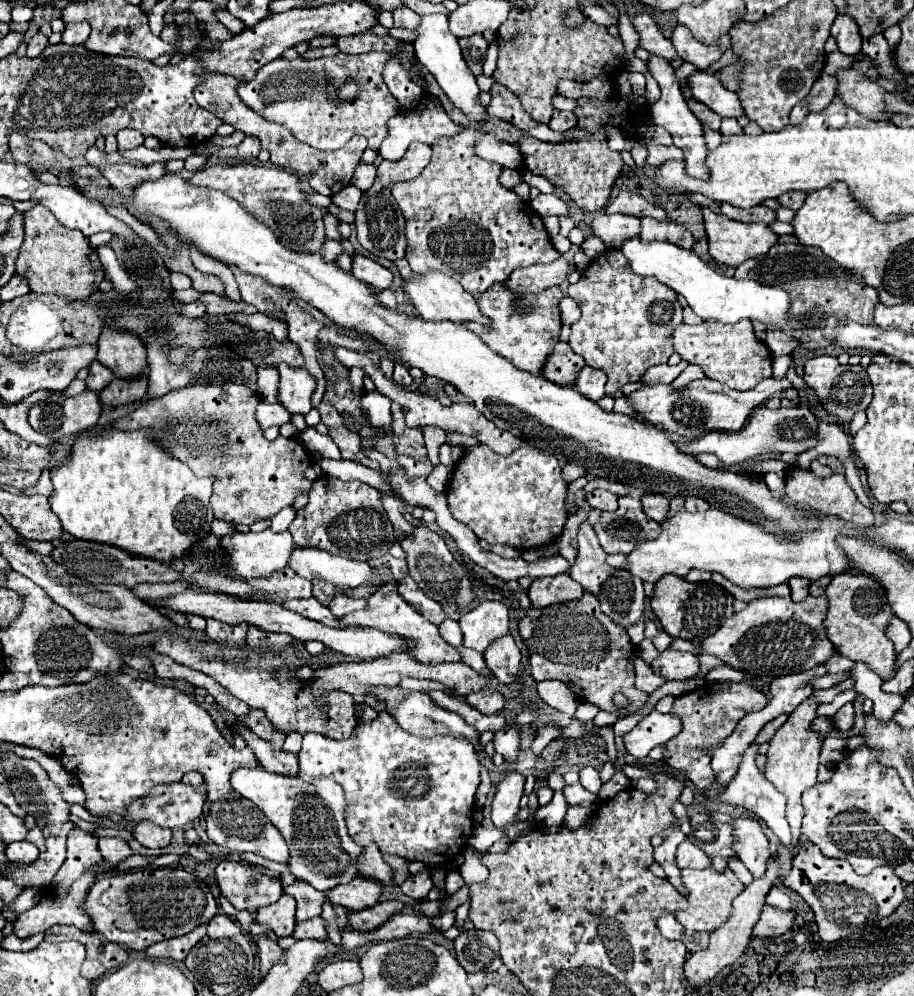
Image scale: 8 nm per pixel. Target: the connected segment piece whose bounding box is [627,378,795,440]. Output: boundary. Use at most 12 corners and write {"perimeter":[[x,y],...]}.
{"perimeter":[[703,378],[643,386],[643,420],[693,440],[741,430],[753,408],[795,386],[765,378],[739,392]]}

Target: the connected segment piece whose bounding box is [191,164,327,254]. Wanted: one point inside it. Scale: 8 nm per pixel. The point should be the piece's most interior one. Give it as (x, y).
(274, 196)

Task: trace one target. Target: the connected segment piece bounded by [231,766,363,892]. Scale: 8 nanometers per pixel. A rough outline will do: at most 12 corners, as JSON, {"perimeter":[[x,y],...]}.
{"perimeter":[[263,766],[231,786],[279,828],[317,890],[359,874],[343,788]]}

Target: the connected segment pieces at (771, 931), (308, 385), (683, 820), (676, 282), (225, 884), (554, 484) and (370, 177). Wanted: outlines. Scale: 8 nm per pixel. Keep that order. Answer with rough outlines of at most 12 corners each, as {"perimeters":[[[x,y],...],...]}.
{"perimeters":[[[763,906],[755,936],[781,936],[795,924],[793,910]],[[279,364],[277,398],[291,414],[311,410],[315,380]],[[678,800],[672,806],[680,821],[682,832],[691,832],[690,818],[685,806]],[[627,238],[631,270],[653,276],[703,320],[781,330],[777,286],[717,274],[693,250]],[[219,862],[221,894],[237,910],[275,904],[281,882],[261,866]],[[479,444],[453,466],[453,518],[529,550],[569,518],[555,456]],[[359,164],[351,184],[367,192],[375,180],[373,164]]]}

